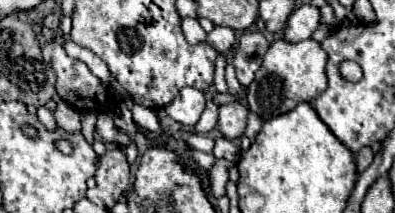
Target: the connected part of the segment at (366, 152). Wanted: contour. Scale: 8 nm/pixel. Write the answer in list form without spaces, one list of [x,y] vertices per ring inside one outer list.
[[[364,146],[356,152],[356,162],[358,162],[358,172],[364,172],[374,160],[374,150],[372,146]]]

